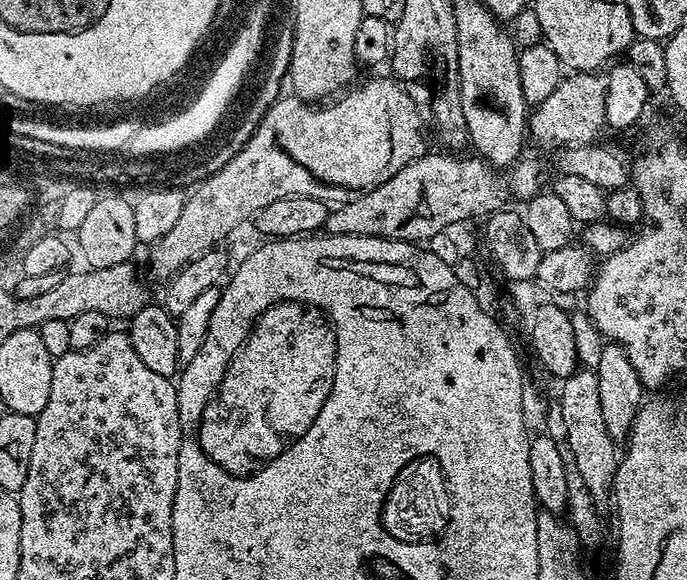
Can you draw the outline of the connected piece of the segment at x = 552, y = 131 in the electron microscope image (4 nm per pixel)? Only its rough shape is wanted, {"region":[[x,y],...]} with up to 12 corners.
{"region":[[568,74],[531,109],[527,131],[553,150],[605,131],[602,80]]}

